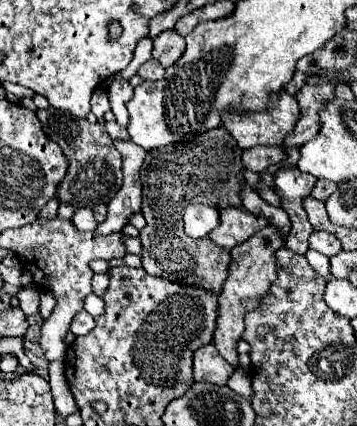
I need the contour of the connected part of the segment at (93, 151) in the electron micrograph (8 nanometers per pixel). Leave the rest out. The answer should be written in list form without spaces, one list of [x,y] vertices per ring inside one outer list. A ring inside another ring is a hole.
[[[37,110],[37,118],[49,138],[61,144],[63,154],[69,160],[67,174],[57,188],[55,198],[59,204],[71,204],[75,208],[93,208],[97,204],[107,204],[113,194],[121,188],[121,154],[115,150],[111,136],[103,124],[89,124],[87,118],[73,118],[73,114],[63,110]]]

